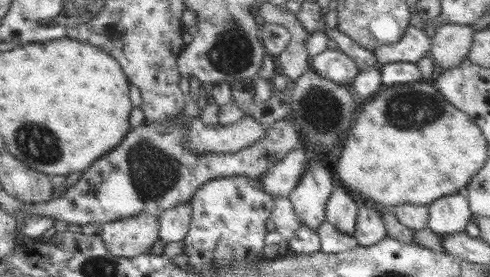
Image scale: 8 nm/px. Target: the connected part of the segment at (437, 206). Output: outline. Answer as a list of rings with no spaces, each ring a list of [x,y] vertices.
[[[454,193],[429,204],[428,227],[438,235],[464,233],[472,216],[469,199]]]

